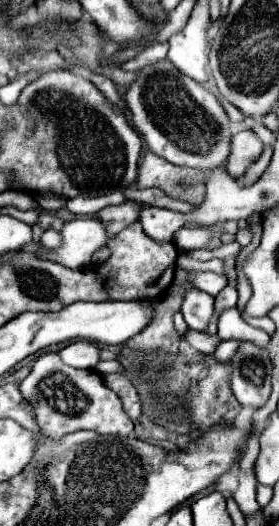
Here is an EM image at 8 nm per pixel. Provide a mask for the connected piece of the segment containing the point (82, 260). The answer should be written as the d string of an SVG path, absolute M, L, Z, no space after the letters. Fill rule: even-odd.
M81 216L71 222L65 222L63 230L63 244L61 248L53 250L51 258L67 268L79 270L87 268L91 262L91 256L107 246L107 230L103 228L103 222L97 216Z

